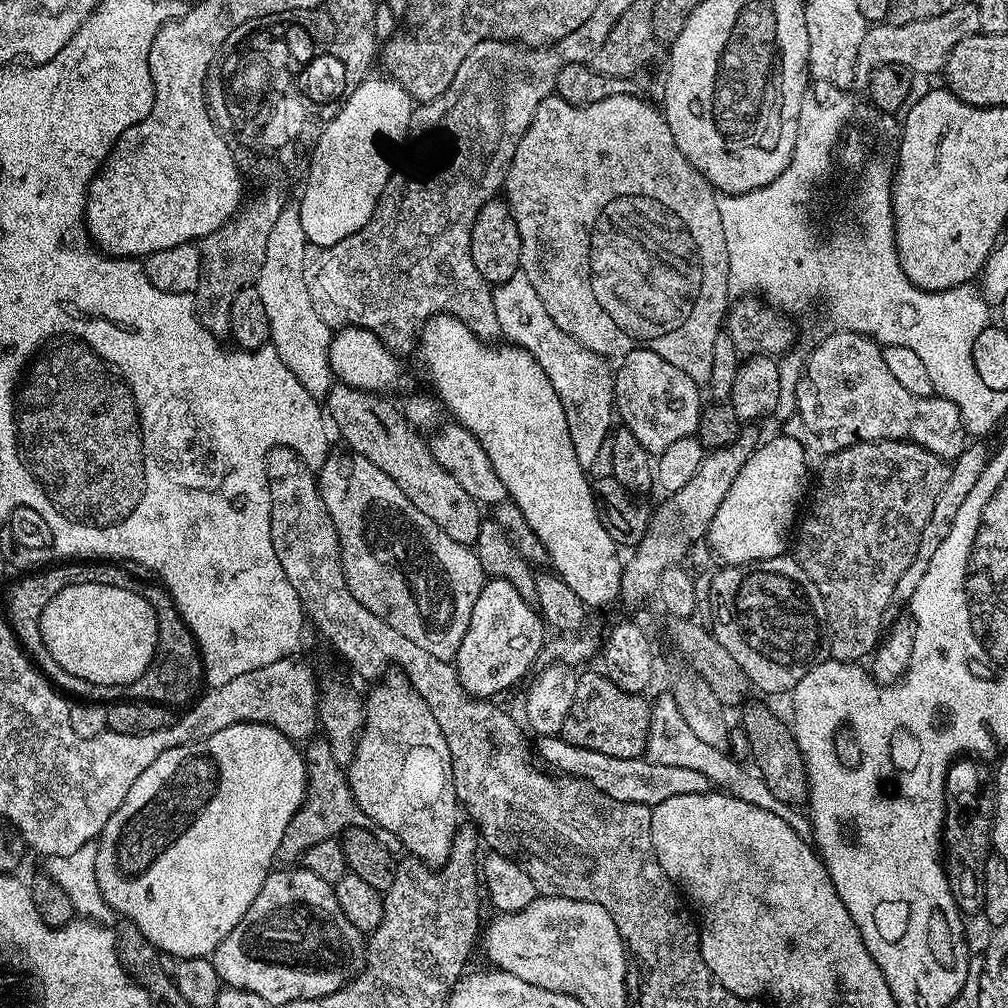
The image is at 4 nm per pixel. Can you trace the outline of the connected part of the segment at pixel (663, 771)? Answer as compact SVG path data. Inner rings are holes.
M541 736L538 756L549 764L553 773L563 774L591 784L596 791L620 802L634 802L655 806L666 802L666 798L676 798L678 794L702 794L709 791L710 781L706 774L698 774L698 770L688 767L664 766L647 758L614 758L606 754L598 754L594 750L586 750L566 742L560 736Z

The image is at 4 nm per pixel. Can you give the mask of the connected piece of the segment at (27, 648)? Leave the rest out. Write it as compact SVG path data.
M60 562L57 568L47 568L33 570L21 575L19 577L20 581L8 592L6 619L8 625L12 628L12 632L16 635L20 647L29 657L40 656L40 652L44 652L44 649L46 649L40 648L42 610L46 610L50 598L54 598L54 594L62 594L62 590L66 590L66 586L105 584L106 586L118 586L126 590L137 590L138 588L138 582L127 572L129 569L116 562Z

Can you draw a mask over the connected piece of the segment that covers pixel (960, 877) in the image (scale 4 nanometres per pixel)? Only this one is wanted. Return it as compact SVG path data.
M957 758L948 766L944 779L944 871L948 873L948 885L954 894L954 902L965 917L984 911L984 875L986 862L993 855L992 823L996 817L996 793L994 772L985 761L979 758Z

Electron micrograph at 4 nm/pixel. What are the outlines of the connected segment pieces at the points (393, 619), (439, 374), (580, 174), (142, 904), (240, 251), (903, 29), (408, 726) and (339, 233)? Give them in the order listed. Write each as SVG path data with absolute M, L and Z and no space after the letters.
M333 451L329 455L328 461L318 469L318 483L320 497L334 522L334 530L340 539L342 570L350 594L354 594L354 598L358 598L358 602L362 602L362 606L366 606L366 610L370 610L370 614L378 614L378 618L382 618L382 622L394 626L394 630L398 630L398 634L406 634L406 638L410 638L410 642L422 646L422 650L426 650L426 654L434 654L434 658L442 658L449 662L455 661L458 646L462 646L462 638L466 638L466 630L470 626L470 614L474 614L474 602L478 602L478 594L482 594L482 586L486 582L484 571L478 562L475 551L467 544L454 542L454 538L450 538L450 534L446 534L437 524L430 522L430 518L426 518L426 514L422 514L422 510L418 510L418 506L414 506L414 502L410 502L410 498L406 498L406 494L402 494L402 490L398 490L398 482L394 482L394 478L390 478L382 470L378 470L378 466L374 466L374 462L370 462L366 457L360 456L354 451L343 451Z
M447 314L433 316L424 325L418 337L418 352L420 348L420 356L424 359L424 368L428 371L429 378L432 379L433 389L431 388L431 391L446 409L447 415L449 412L452 415L449 417L455 423L470 430L470 434L474 434L478 438L478 442L482 442L482 450L486 450L486 454L490 458L490 466L494 466L494 474L498 474L498 478L502 478L502 486L506 486L508 499L516 503L518 510L522 510L522 514L526 514L526 522L530 522L534 534L538 534L538 538L542 538L542 546L546 546L551 567L556 575L563 578L566 586L570 586L570 590L574 590L574 594L578 594L578 598L582 598L582 602L589 609L600 608L603 604L617 603L620 600L622 559L620 560L619 554L616 553L619 552L618 545L612 541L610 534L606 534L606 526L602 526L602 522L598 518L598 510L592 497L589 473L579 464L578 455L574 452L574 443L571 442L570 427L567 426L566 422L566 410L563 409L562 402L558 398L558 394L555 393L554 387L551 386L545 371L525 348L519 348L517 344L511 342L500 342L497 348L492 344L495 343L485 342L481 337L473 334L457 316Z
M630 93L616 94L614 97L603 98L602 101L594 102L590 105L572 105L570 102L564 101L557 94L547 96L538 106L538 114L534 114L534 122L530 122L526 134L522 134L522 142L518 142L518 150L514 150L514 158L508 167L508 176L504 180L502 192L506 197L506 203L512 212L514 222L518 226L518 238L520 239L520 272L530 282L530 286L534 286L534 291L538 293L538 298L542 298L542 306L546 306L546 314L550 314L550 318L554 318L554 322L563 332L570 334L570 338L574 338L584 347L585 351L596 353L603 358L611 358L610 356L620 358L623 357L626 352L633 352L635 348L654 350L654 354L662 354L662 358L666 358L666 362L678 366L678 370L682 370L682 374L689 376L695 384L701 386L707 385L713 369L714 340L725 327L726 317L730 311L726 234L722 234L722 218L718 218L718 206L716 205L716 196L714 195L712 185L708 183L706 176L698 170L694 170L694 166L690 166L690 162L682 154L682 150L678 150L678 146L674 142L674 134L670 134L670 126L666 122L663 111L661 111L655 103L649 102L643 95L632 95Z
M235 724L226 726L226 730L218 730L218 734L210 734L210 738L202 738L202 742L194 742L186 746L178 746L158 754L142 774L138 774L138 782L130 786L130 794L126 794L126 802L114 810L110 822L100 831L96 859L96 881L98 890L102 890L102 898L110 902L114 911L121 917L132 920L146 938L165 957L181 960L198 960L211 957L224 939L242 922L246 910L258 898L258 890L262 890L262 882L266 882L269 872L273 871L276 851L284 837L286 826L290 826L290 818L302 806L304 791L308 788L308 775L304 765L304 753L293 741L288 740L270 724Z
M268 184L249 208L248 205L241 207L231 220L214 230L214 234L206 234L199 241L202 266L200 285L194 293L194 316L200 325L206 326L206 330L218 338L227 337L231 333L230 306L234 306L236 295L256 283L262 262L266 260L266 242L270 242L270 230L274 230L274 222L278 222L281 207L279 186Z
M962 2L950 10L940 12L937 16L927 16L914 22L898 24L895 22L876 22L869 27L866 38L862 38L862 47L858 49L856 63L857 81L867 81L872 69L881 64L900 64L909 72L921 72L931 77L943 69L950 50L962 38L974 36L980 32L978 10L975 3Z
M389 675L383 682L377 683L375 687L373 687L377 688L369 694L368 700L365 699L363 701L363 727L360 730L356 742L354 758L351 764L347 765L346 768L346 783L350 786L352 799L356 801L361 813L363 813L365 817L369 816L369 818L373 820L371 823L375 825L375 827L390 830L390 834L394 834L404 844L405 853L418 857L429 866L439 866L446 862L446 858L450 854L452 839L456 836L458 827L458 821L456 821L458 801L456 799L456 791L454 790L454 782L452 781L450 750L446 746L446 738L442 734L442 726L438 726L438 722L434 722L434 714L430 714L430 706L426 706L424 699L412 689L412 685L408 683L403 675L395 675L396 676Z
M369 78L355 85L348 97L343 97L342 103L337 107L336 113L322 130L310 148L310 159L307 161L308 181L304 184L304 197L298 200L302 230L304 237L311 246L334 246L334 242L342 242L342 238L350 238L374 214L380 201L382 190L392 176L392 151L400 143L407 141L412 126L412 113L414 101L412 95L401 86L395 78L388 80L375 80Z

